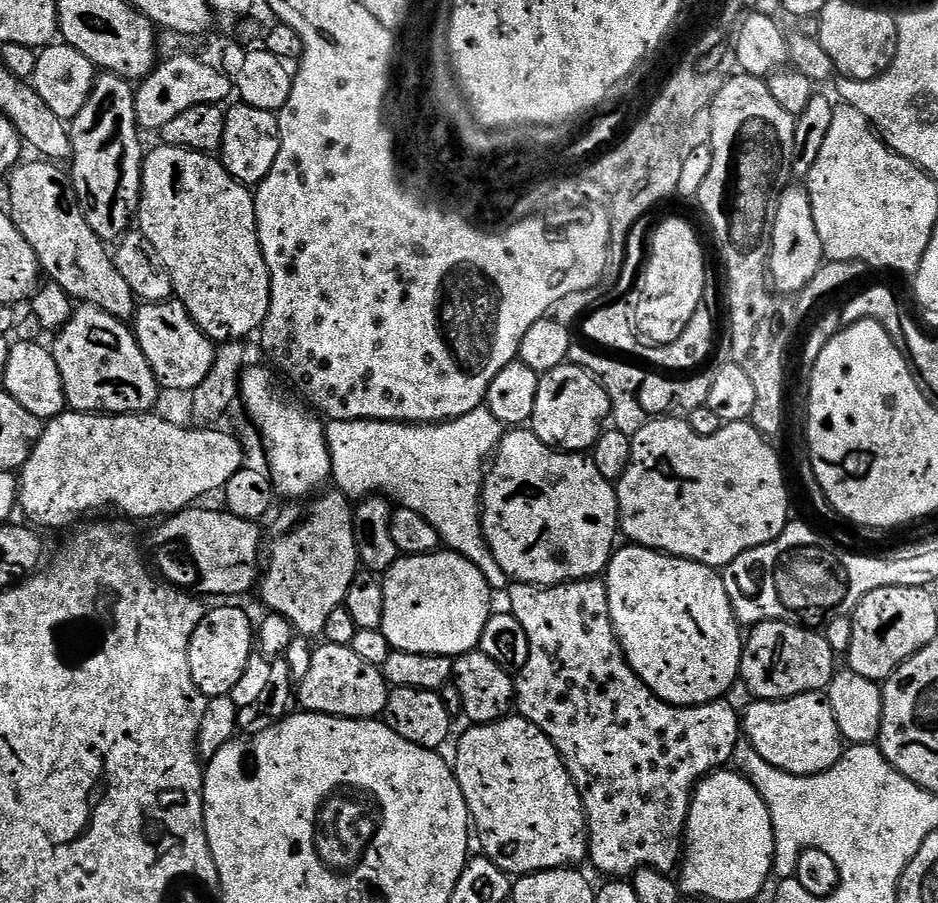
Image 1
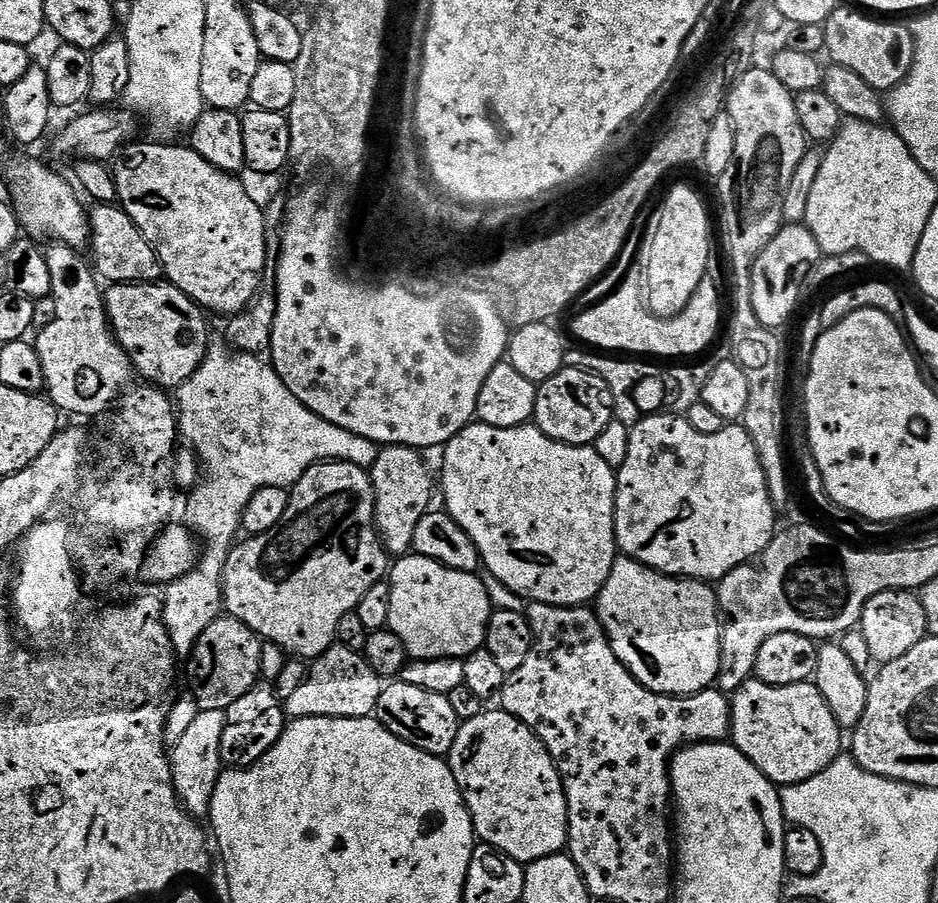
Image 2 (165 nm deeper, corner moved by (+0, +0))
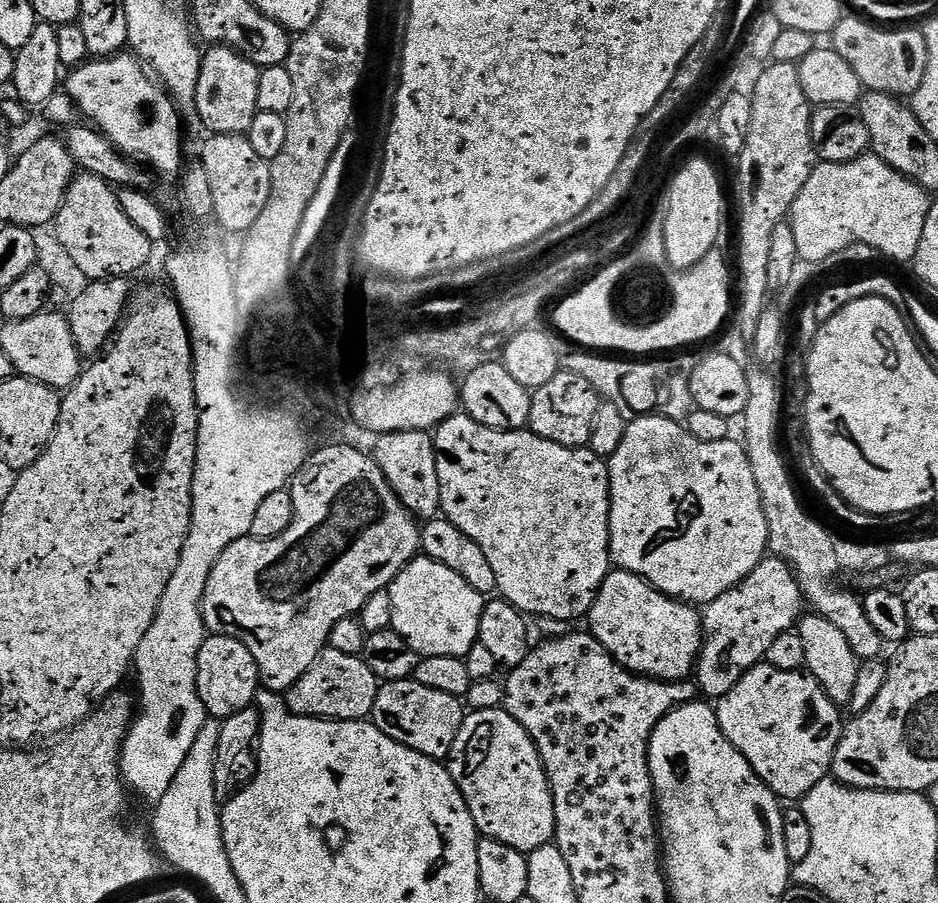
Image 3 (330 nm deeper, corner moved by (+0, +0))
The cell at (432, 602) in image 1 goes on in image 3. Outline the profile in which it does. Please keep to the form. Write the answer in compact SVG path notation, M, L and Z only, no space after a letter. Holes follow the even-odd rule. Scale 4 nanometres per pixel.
M421 555L409 562L397 574L387 589L392 603L391 631L397 632L418 655L426 656L458 656L465 657L480 638L480 619L486 603L485 593L474 590L462 574L454 574L450 566L442 566L442 562L434 562L429 556Z

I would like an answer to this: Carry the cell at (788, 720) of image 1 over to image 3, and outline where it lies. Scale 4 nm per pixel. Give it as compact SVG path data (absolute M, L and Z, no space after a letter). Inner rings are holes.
M761 662L752 667L749 672L744 675L740 681L730 689L726 695L719 697L718 703L715 705L716 717L720 723L720 729L724 731L724 736L734 747L744 755L746 762L750 762L750 766L754 769L757 776L764 781L764 784L772 792L775 792L777 797L785 798L789 796L789 801L796 802L805 796L812 787L820 780L825 779L831 773L832 759L836 753L836 747L840 741L840 736L844 733L846 724L842 719L840 721L841 709L831 700L826 694L826 690L822 690L822 686L809 676L807 671L791 672L790 670L778 670L774 666L770 666L766 662Z

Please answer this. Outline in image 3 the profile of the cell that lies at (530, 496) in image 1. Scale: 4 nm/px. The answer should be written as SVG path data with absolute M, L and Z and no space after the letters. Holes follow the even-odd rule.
M453 414L446 417L434 429L436 442L436 461L438 462L438 486L440 487L441 513L462 534L474 538L478 546L482 546L482 554L486 554L486 562L490 562L490 570L494 570L496 587L499 595L519 612L532 616L545 616L548 620L576 620L587 617L596 600L598 590L610 571L610 553L608 551L608 515L610 514L610 498L608 497L608 465L605 457L594 454L592 449L567 448L558 446L558 442L550 442L541 436L535 436L531 430L503 432L490 426L482 426L474 417L467 414Z

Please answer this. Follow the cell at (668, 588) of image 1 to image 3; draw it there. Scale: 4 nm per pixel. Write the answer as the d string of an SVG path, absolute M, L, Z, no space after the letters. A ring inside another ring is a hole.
M609 571L586 620L587 623L592 623L590 631L597 642L628 671L661 682L675 682L693 675L694 657L702 640L701 613L693 605L658 591L656 587L648 584L640 576L634 575L633 572Z

